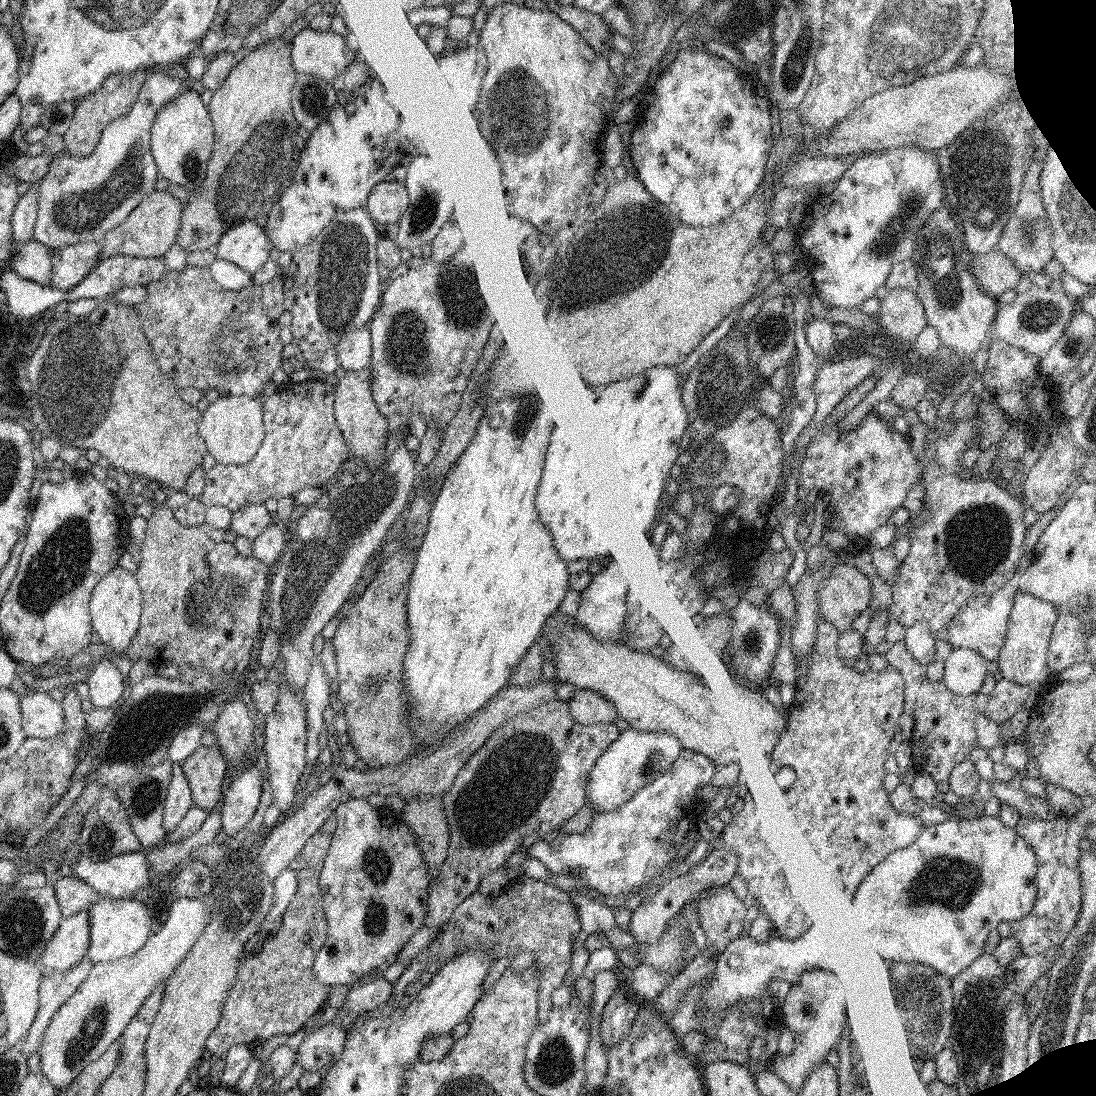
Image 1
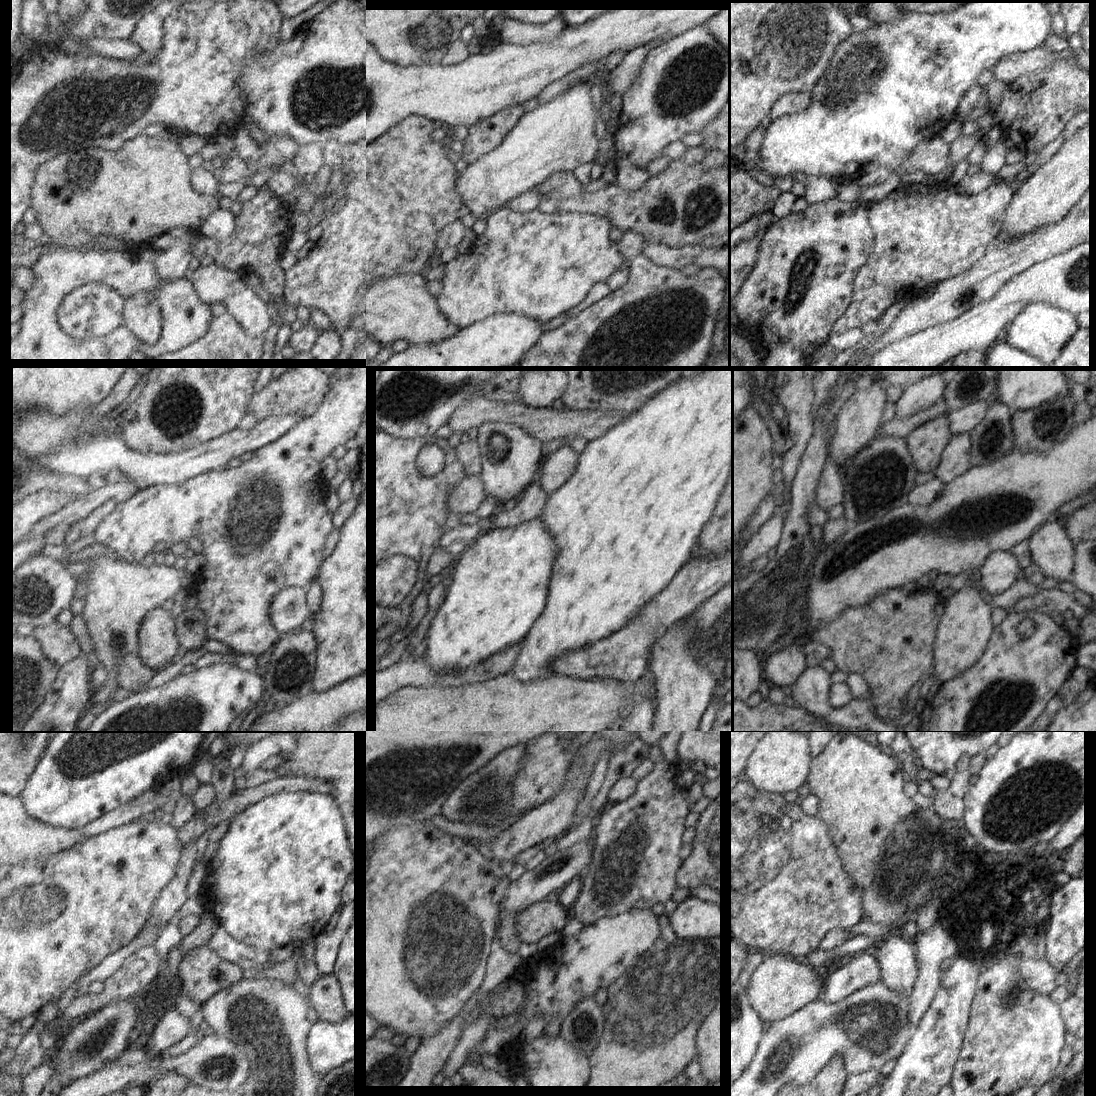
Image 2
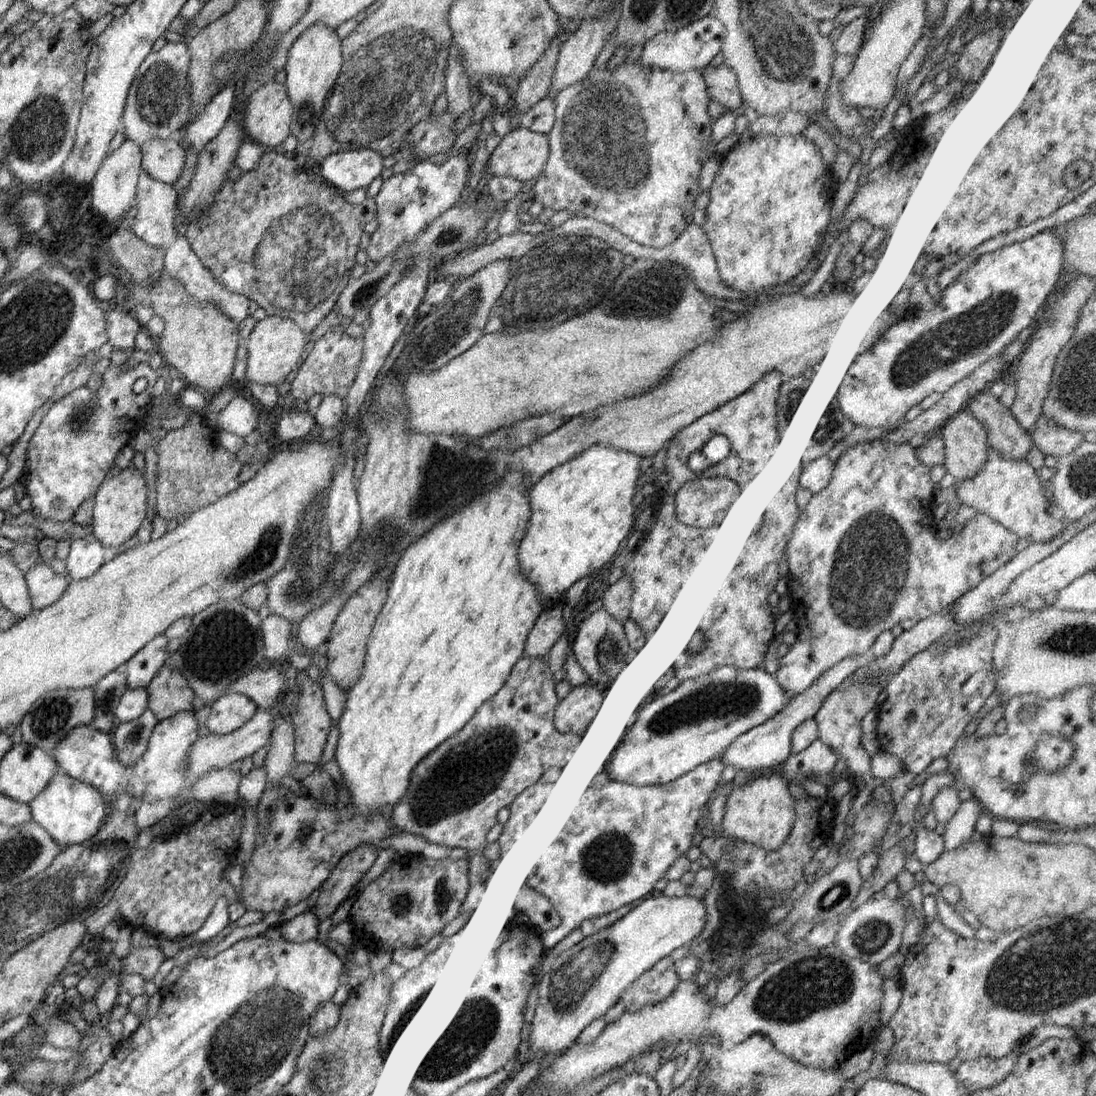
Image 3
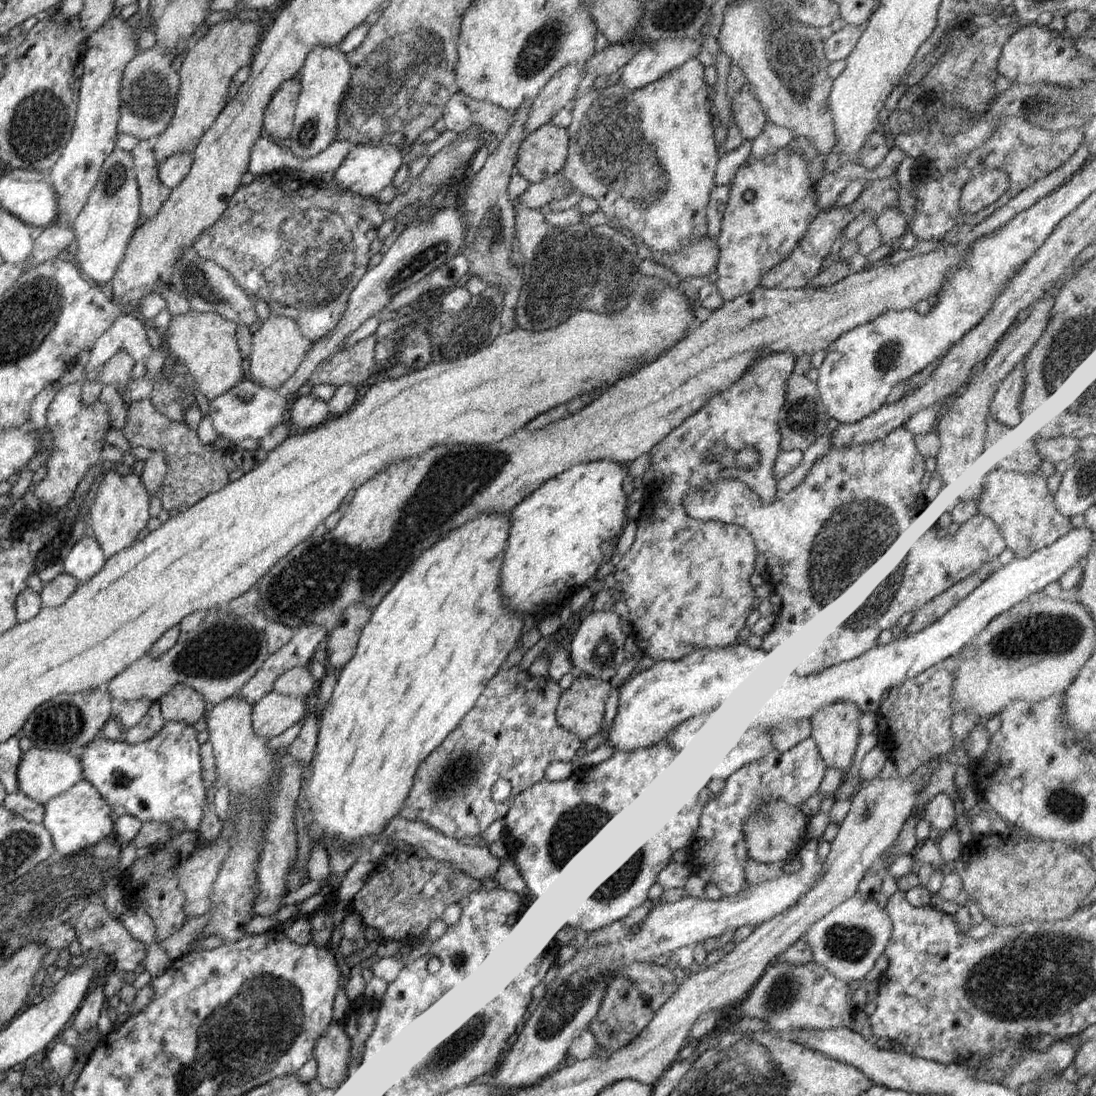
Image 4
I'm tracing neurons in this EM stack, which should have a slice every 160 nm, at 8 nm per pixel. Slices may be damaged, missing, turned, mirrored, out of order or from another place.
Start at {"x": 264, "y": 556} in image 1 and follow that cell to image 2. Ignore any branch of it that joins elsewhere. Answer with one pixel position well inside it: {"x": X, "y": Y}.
{"x": 784, "y": 667}

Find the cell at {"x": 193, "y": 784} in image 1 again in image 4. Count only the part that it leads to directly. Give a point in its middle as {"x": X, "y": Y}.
{"x": 180, "y": 703}

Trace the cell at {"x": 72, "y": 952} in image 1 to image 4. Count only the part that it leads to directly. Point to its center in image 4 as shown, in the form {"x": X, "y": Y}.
{"x": 42, "y": 775}

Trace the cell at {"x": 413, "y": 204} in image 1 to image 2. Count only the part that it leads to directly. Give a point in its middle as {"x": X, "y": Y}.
{"x": 533, "y": 885}

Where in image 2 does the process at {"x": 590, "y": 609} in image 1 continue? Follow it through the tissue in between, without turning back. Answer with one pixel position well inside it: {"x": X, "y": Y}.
{"x": 509, "y": 457}

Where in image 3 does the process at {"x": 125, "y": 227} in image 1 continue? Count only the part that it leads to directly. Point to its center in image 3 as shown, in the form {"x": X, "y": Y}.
{"x": 268, "y": 112}

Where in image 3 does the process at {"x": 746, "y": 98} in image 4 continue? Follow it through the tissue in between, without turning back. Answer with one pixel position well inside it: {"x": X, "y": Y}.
{"x": 722, "y": 84}

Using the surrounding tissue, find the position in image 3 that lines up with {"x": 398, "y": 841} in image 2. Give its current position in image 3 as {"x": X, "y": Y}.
{"x": 652, "y": 228}

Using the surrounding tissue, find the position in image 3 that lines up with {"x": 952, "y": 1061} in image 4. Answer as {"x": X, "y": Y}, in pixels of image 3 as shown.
{"x": 959, "y": 1061}

